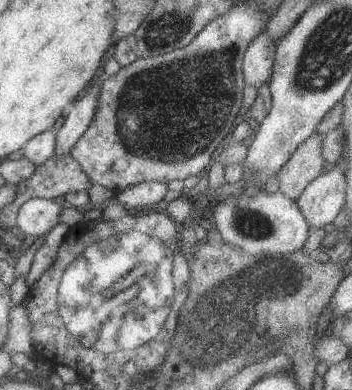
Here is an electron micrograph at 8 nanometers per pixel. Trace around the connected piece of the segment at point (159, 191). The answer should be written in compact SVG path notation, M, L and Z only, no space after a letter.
M143 182L136 186L125 188L114 198L126 206L129 210L143 208L143 206L153 206L164 201L167 195L167 185L157 182Z

